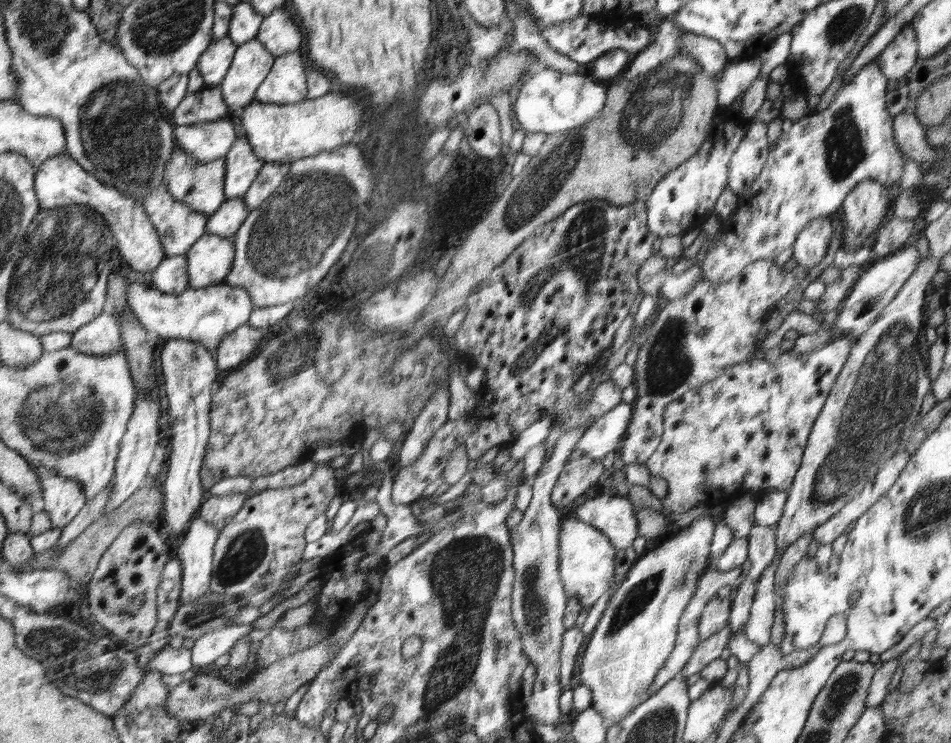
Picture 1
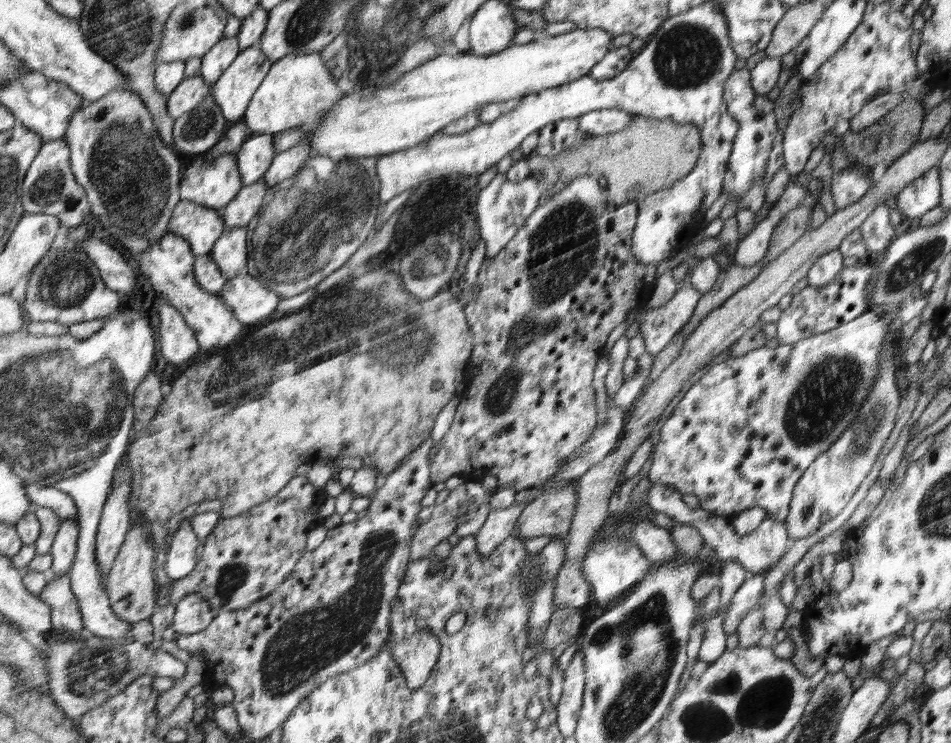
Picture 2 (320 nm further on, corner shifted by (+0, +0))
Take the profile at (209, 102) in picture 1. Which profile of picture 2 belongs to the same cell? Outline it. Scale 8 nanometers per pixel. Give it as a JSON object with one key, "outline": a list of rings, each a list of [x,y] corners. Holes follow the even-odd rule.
{"outline":[[[199,76],[185,78],[167,95],[167,110],[173,119],[196,109],[211,92],[211,85]]]}

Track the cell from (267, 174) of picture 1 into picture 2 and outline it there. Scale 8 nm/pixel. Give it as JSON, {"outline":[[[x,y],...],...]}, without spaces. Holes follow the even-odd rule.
{"outline":[[[302,143],[290,147],[286,151],[276,153],[270,169],[266,172],[266,176],[262,178],[264,184],[269,188],[280,181],[294,177],[311,156],[309,148],[311,146],[308,143]]]}

